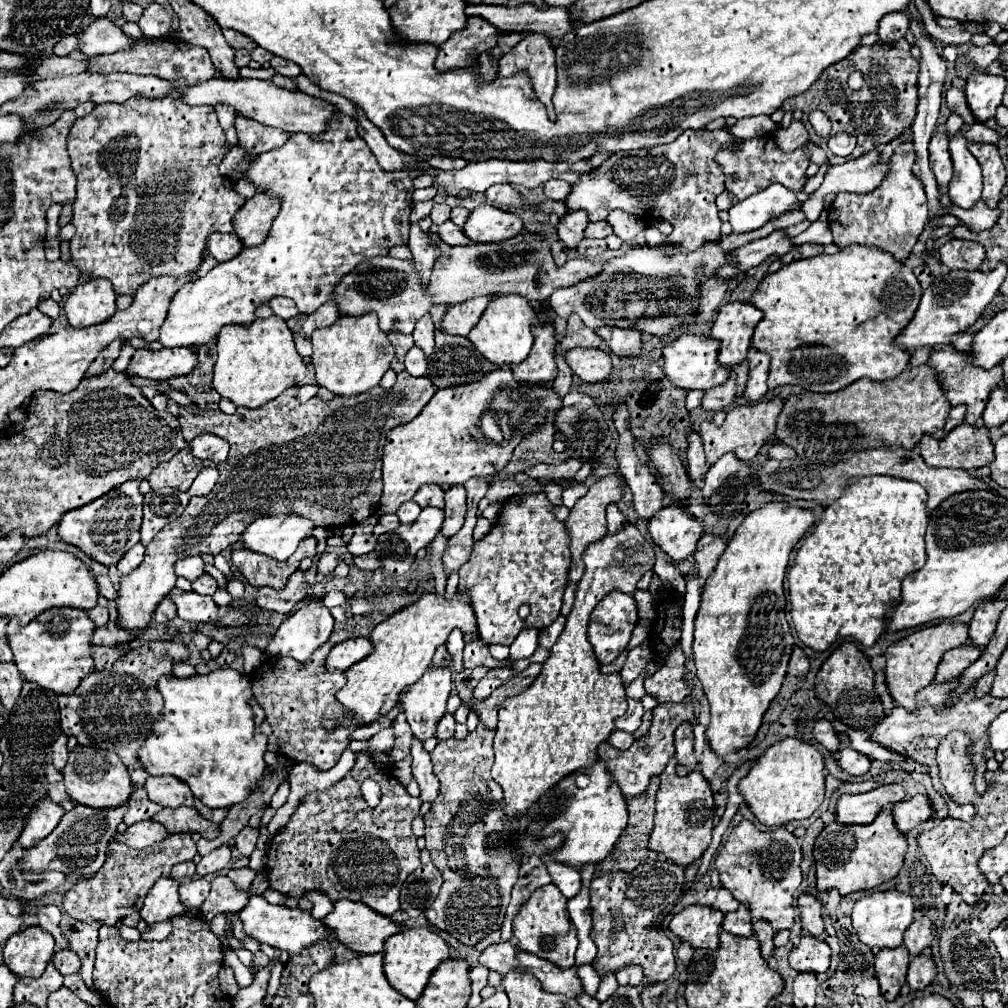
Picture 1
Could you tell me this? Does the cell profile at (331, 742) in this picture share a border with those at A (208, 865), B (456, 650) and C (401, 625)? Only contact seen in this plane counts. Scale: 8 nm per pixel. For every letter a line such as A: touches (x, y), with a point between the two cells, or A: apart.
A: apart
B: apart
C: touches (343, 704)

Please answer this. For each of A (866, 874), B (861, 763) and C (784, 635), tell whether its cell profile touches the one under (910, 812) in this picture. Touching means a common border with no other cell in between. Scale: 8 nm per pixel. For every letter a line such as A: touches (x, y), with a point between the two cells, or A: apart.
A: touches (895, 823)
B: apart
C: apart

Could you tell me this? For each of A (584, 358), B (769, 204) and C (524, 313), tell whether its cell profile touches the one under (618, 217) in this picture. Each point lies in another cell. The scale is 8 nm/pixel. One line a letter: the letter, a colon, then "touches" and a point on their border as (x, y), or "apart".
A: apart
B: apart
C: apart

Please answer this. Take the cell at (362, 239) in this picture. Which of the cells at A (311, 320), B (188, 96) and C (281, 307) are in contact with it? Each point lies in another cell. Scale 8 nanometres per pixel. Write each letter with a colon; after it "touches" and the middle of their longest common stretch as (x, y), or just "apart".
A: touches (316, 308)
B: touches (318, 132)
C: touches (289, 298)

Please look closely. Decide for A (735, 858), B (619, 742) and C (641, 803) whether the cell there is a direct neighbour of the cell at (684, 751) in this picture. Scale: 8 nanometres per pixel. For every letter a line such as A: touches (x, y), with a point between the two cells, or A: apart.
A: apart
B: apart
C: apart

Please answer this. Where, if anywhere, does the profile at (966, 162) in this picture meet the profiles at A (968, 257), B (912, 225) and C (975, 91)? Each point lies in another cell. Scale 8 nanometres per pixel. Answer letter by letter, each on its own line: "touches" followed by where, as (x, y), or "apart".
A: apart
B: apart
C: apart

